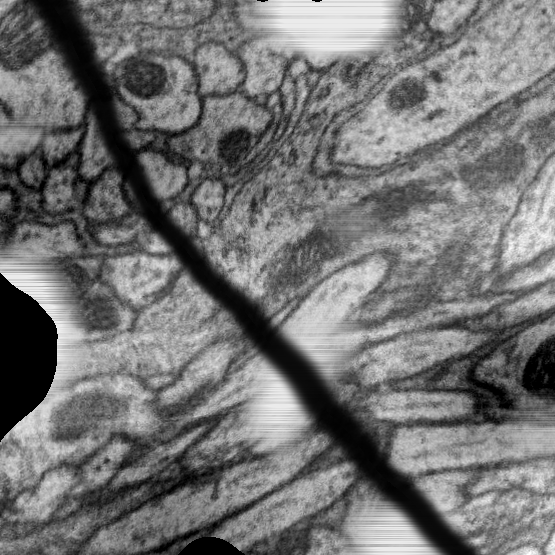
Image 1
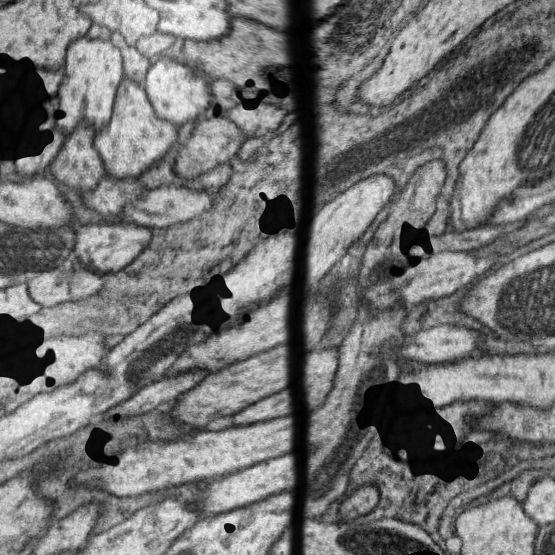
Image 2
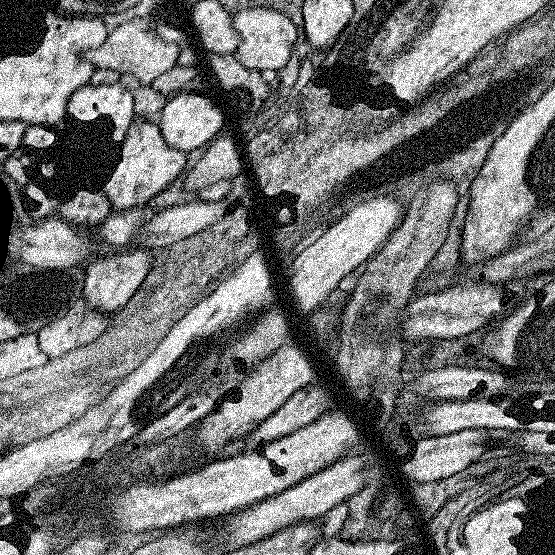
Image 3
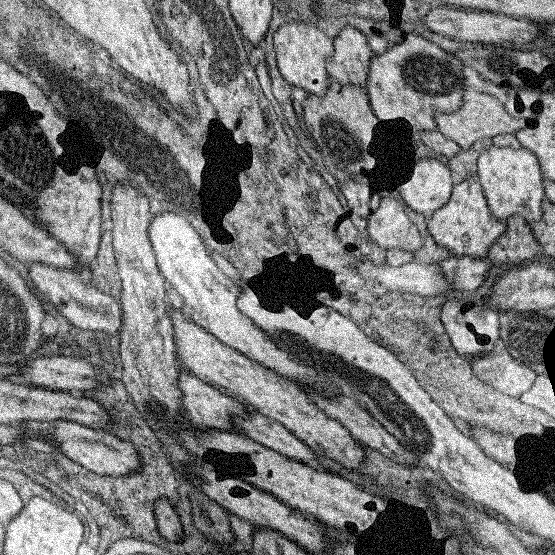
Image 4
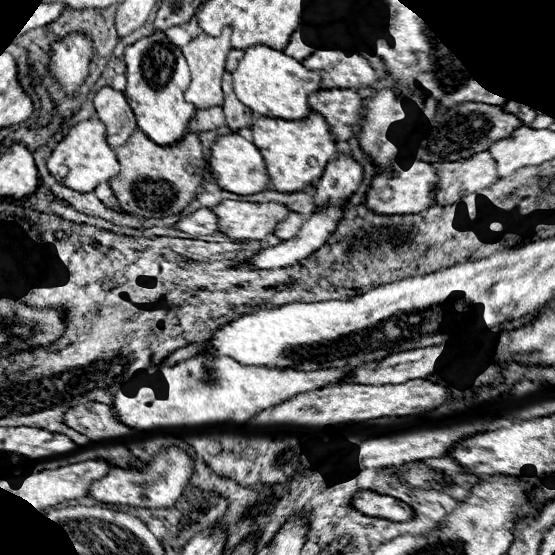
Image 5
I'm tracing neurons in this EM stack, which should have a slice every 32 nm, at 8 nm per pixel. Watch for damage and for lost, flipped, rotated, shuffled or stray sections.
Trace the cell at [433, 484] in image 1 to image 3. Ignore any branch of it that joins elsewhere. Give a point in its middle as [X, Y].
[435, 458]

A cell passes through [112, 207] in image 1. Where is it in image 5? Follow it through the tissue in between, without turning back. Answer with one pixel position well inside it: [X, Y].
[342, 110]

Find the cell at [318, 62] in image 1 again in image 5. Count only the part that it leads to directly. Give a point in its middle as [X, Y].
[10, 170]

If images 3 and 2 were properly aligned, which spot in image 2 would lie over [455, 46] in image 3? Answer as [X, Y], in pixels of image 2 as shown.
[464, 12]

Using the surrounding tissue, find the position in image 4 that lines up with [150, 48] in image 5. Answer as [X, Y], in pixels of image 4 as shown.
[438, 58]

